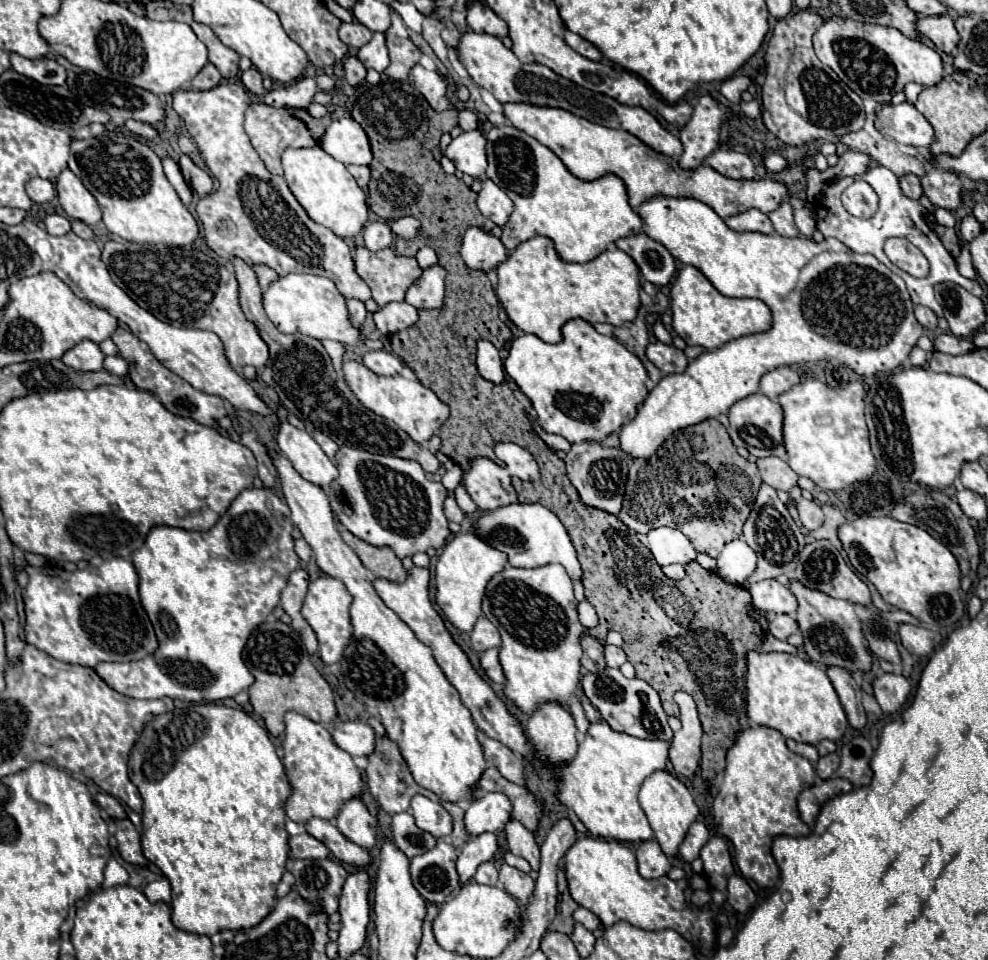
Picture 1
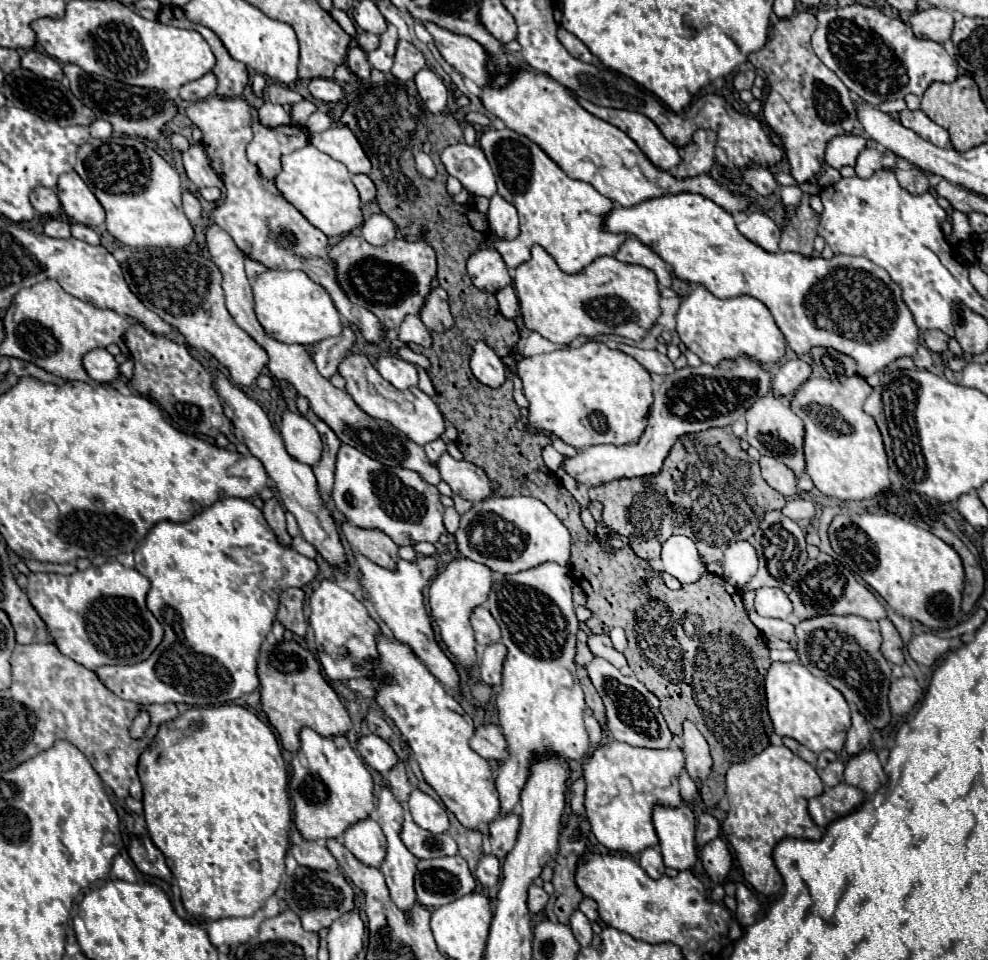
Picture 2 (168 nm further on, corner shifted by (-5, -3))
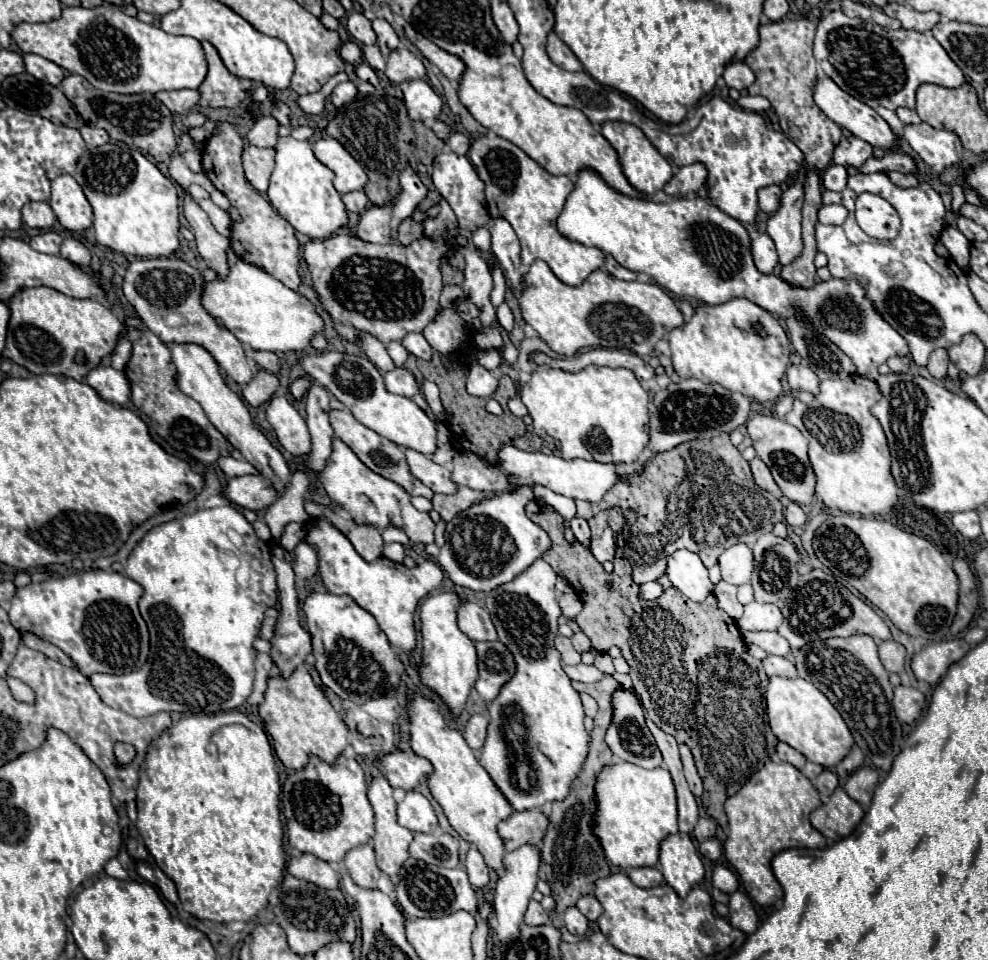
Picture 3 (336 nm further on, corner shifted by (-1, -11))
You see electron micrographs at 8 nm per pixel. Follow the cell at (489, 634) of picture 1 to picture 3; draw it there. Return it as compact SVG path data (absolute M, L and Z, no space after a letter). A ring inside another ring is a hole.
M465 602L457 610L457 622L459 622L461 632L467 634L473 642L493 642L493 640L497 640L497 632L493 628L489 612L475 602Z

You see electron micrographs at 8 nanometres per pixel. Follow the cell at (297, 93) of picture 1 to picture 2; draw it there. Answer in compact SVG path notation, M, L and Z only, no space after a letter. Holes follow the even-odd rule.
M315 78L309 82L309 92L323 100L323 102L339 102L345 98L343 86L335 80L323 80L323 78Z

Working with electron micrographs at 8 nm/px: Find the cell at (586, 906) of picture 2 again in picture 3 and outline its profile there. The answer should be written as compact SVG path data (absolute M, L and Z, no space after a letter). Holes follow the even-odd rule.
M589 894L589 896L583 896L579 902L577 902L577 908L587 916L587 920L597 920L599 914L601 914L601 904Z

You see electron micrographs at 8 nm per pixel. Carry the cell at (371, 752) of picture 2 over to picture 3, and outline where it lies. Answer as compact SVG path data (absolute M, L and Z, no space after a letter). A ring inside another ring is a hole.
M403 750L377 758L373 766L379 768L379 772L393 788L405 790L413 790L421 782L421 778L425 778L433 770L433 766L425 758Z

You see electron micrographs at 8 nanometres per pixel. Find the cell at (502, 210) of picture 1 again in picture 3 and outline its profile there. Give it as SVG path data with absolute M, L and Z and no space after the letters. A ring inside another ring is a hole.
M491 218L487 224L491 232L491 252L503 266L505 276L519 290L521 288L521 258L519 258L519 238L511 224L503 218Z

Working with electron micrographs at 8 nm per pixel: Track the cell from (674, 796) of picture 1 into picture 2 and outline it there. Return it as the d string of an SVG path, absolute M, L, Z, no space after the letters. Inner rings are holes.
M681 804L679 808L655 806L653 826L659 836L665 866L679 872L695 866L695 816L687 804Z

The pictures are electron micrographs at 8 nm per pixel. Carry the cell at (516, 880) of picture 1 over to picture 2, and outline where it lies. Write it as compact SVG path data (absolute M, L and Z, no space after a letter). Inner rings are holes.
M531 886L529 888L529 900L527 900L527 904L529 904L531 914L543 912L547 900L549 900L549 896L547 896L547 892L543 888L539 888L539 886Z

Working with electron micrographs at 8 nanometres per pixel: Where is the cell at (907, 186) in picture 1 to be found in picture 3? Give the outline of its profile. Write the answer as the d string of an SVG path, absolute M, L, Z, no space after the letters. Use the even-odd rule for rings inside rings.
M889 172L887 174L891 178L891 182L899 188L917 188L919 186L919 178L915 174L901 174L901 172Z

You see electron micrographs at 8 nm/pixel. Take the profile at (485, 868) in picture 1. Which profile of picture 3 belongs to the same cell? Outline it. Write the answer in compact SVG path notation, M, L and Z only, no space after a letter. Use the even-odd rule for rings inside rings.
M471 846L471 850L467 852L467 860L465 860L465 870L469 874L469 882L475 886L475 888L485 888L489 884L489 874L491 870L487 868L481 852Z

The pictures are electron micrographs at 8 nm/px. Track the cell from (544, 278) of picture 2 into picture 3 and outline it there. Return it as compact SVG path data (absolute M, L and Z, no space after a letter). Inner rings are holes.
M535 260L523 276L519 306L525 322L561 356L573 356L585 346L623 348L645 356L669 330L683 324L679 308L657 284L625 282L599 268L575 288L563 284L543 260Z

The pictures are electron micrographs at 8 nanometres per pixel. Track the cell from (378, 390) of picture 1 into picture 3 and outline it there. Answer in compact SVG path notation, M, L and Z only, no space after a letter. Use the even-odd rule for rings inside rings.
M323 352L317 356L303 356L301 364L313 380L323 384L337 400L341 400L349 412L367 428L379 436L403 446L417 450L425 456L431 456L437 450L435 422L411 400L405 396L389 394L383 386L379 370L361 354L343 354L343 352Z

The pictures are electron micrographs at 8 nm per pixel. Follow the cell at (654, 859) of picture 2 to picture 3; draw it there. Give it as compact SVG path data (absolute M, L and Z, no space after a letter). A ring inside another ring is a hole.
M641 866L641 868L631 868L629 878L641 886L641 888L655 888L663 882L663 874L655 866Z

